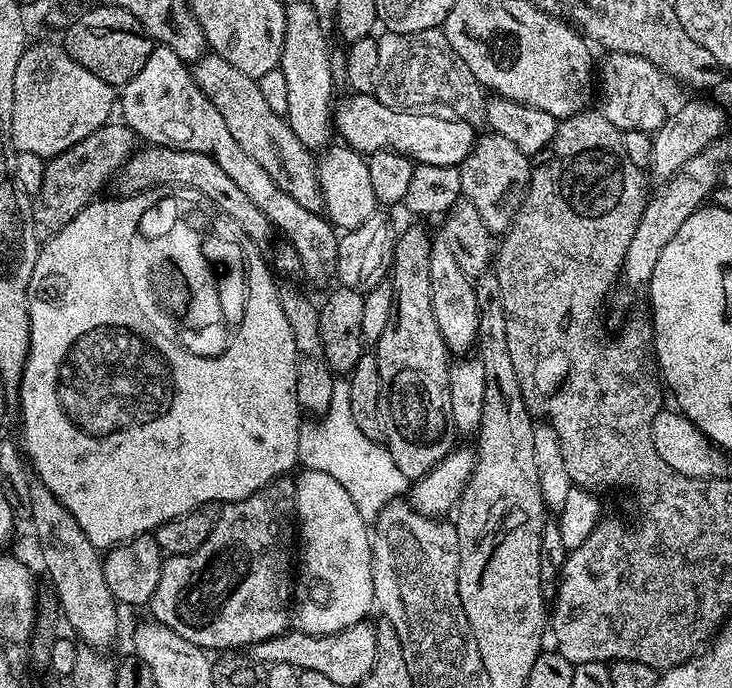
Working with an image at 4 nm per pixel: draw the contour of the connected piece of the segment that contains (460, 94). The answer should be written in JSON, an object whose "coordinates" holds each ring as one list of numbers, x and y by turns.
{"coordinates":[[440,28,417,33,385,31,378,39,378,74,374,94,391,108,403,112,443,110,456,118,468,118,482,104,480,84,470,74,470,66,458,58,454,46]]}

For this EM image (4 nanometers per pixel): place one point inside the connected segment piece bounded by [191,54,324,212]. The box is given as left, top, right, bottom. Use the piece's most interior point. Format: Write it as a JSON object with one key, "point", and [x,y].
{"point":[266,136]}

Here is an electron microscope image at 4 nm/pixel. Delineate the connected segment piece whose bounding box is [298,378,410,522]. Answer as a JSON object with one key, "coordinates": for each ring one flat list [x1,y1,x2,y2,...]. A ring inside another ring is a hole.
{"coordinates":[[347,379,336,380,330,406,317,420,320,420,317,424,305,423,300,429,299,463,304,464,307,470,322,470,322,474,330,474,330,478,342,482,354,506,358,506,358,514,362,514,365,522,375,521,376,515,391,500,399,499,409,491,410,482,406,474,398,470,387,447,379,440,366,438,366,434,358,430,358,422,354,422,354,414,350,414,350,386]]}

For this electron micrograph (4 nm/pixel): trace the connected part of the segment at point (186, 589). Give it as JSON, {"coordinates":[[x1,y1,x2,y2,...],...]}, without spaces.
{"coordinates":[[291,475,271,480,262,490,246,498,225,503,214,530,210,530,210,538,206,538,198,550,165,559,162,578,158,578,158,590,154,590,150,601,151,619,165,624,205,650,244,650,289,631,290,605,294,600,294,541,297,536,296,482]]}

